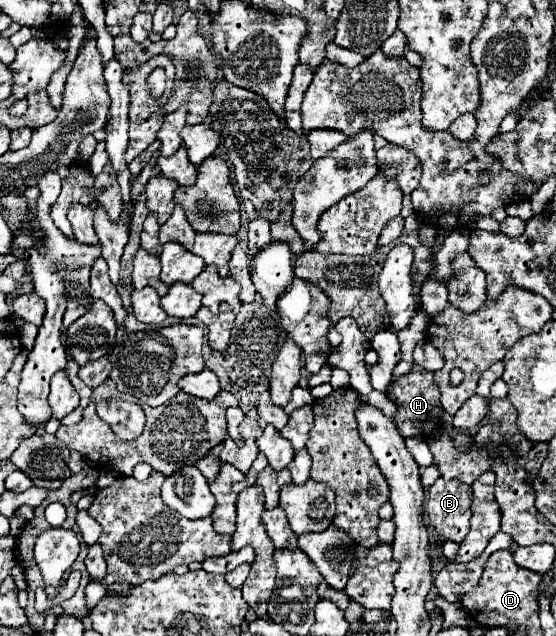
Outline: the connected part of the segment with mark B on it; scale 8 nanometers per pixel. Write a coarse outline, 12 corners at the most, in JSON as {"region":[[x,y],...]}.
{"region":[[434,481],[428,517],[438,533],[432,561],[446,541],[470,531],[472,489],[460,481]]}

